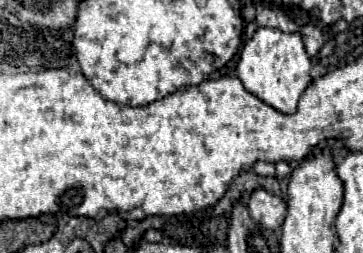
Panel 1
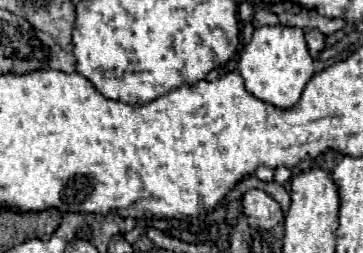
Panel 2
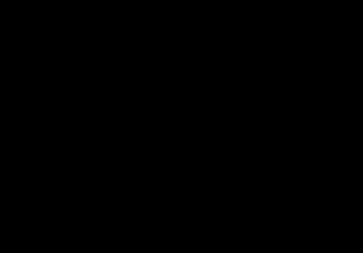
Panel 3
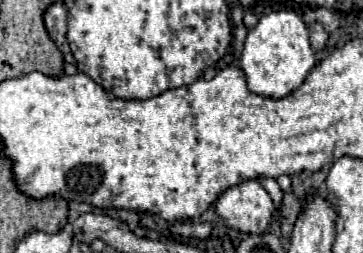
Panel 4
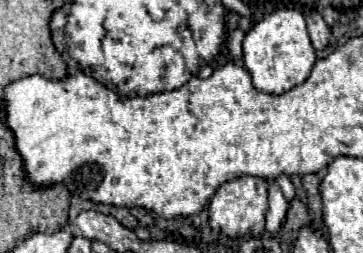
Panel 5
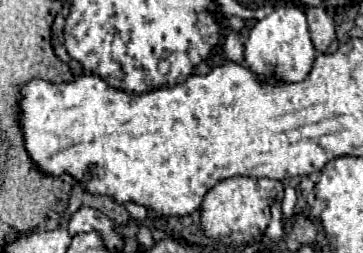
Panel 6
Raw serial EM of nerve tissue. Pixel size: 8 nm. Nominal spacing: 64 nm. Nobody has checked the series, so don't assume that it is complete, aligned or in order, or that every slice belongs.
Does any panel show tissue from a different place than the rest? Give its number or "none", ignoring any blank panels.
none

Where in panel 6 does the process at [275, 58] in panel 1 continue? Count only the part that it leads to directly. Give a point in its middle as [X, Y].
[281, 45]

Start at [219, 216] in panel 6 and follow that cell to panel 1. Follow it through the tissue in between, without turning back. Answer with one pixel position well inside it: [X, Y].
[266, 210]

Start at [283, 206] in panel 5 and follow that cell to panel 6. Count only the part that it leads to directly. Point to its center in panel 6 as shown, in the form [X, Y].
[275, 231]

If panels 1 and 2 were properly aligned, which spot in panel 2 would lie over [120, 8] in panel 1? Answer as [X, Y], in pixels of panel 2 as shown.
[120, 8]

